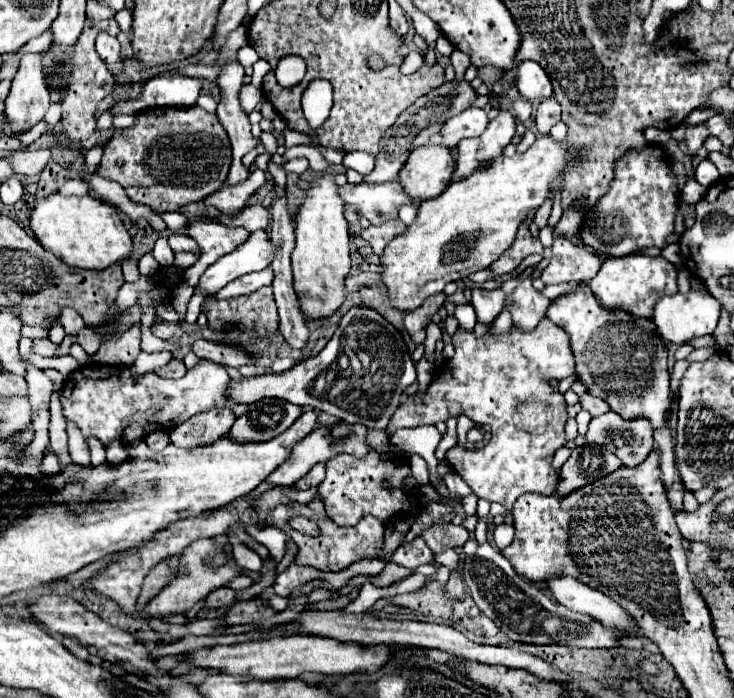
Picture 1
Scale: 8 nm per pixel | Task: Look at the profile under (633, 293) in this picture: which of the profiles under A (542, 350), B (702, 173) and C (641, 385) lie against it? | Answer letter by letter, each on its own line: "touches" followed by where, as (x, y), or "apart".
A: apart
B: apart
C: touches (613, 308)

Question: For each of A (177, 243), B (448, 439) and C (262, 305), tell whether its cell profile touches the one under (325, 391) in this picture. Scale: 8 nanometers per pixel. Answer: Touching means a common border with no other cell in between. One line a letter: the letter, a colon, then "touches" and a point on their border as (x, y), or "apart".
A: apart
B: apart
C: apart

